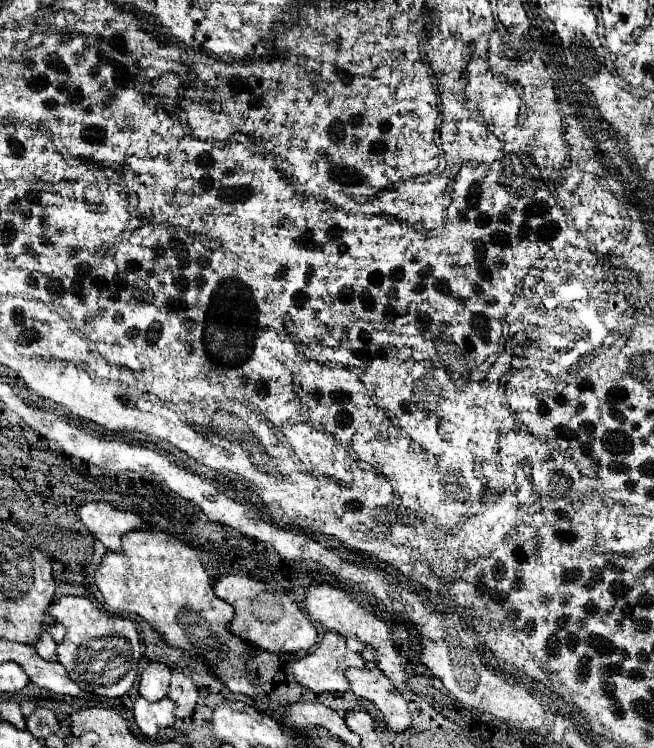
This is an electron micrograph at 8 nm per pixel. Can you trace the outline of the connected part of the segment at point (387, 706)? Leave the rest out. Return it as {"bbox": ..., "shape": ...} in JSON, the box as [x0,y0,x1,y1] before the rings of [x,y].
{"bbox":[348,662,414,732],"shape":[[[368,662],[364,670],[350,668],[348,680],[352,684],[352,692],[358,698],[374,702],[390,730],[404,732],[414,726],[406,700],[396,690],[396,686],[384,676],[384,672],[376,666],[376,662]]]}

